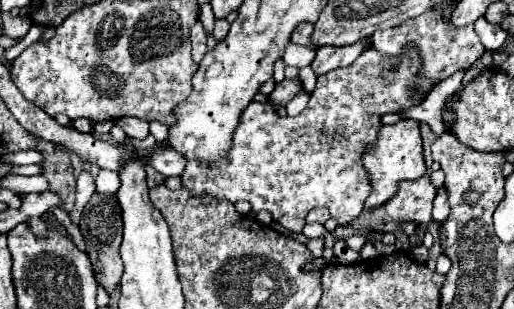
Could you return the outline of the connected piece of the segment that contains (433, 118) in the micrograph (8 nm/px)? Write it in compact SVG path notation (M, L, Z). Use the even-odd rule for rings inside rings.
M460 70L458 74L448 76L438 86L434 86L423 102L398 112L403 118L415 119L427 123L436 136L444 132L442 108L448 96L452 96L460 86L468 70Z

